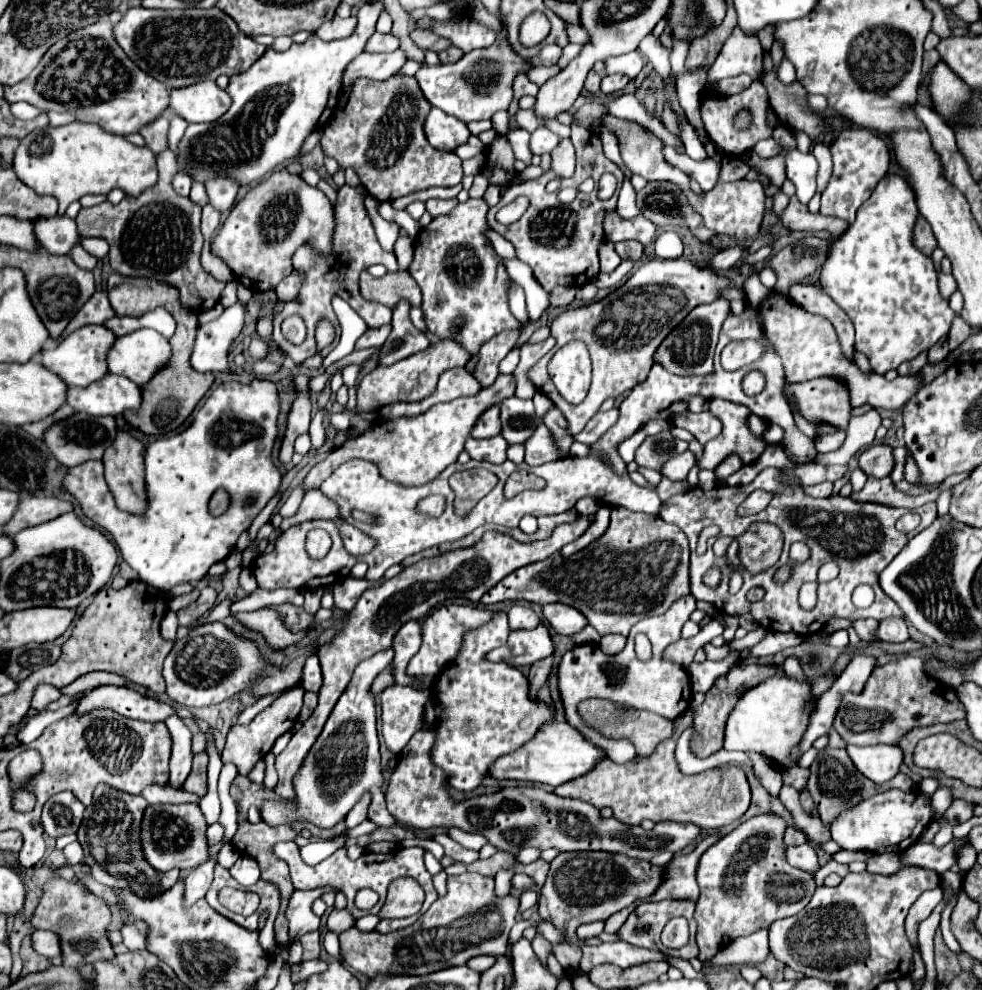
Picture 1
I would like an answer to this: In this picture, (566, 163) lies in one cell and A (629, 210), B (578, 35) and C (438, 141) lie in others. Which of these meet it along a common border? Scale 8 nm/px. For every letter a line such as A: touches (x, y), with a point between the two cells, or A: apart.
A: apart
B: apart
C: apart

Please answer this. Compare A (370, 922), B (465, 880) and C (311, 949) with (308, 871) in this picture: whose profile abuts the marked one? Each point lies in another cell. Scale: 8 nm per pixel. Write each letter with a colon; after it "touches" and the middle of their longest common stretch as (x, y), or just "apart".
A: touches (367, 914)
B: touches (431, 905)
C: apart

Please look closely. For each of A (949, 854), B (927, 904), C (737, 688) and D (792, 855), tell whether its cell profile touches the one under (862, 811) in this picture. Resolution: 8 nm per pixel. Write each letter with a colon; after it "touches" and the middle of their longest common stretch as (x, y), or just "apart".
A: touches (908, 848)
B: apart
C: apart
D: apart

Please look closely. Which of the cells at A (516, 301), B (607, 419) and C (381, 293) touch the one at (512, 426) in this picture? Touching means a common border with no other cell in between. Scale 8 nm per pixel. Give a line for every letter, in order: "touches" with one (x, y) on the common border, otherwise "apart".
A: apart
B: apart
C: apart

